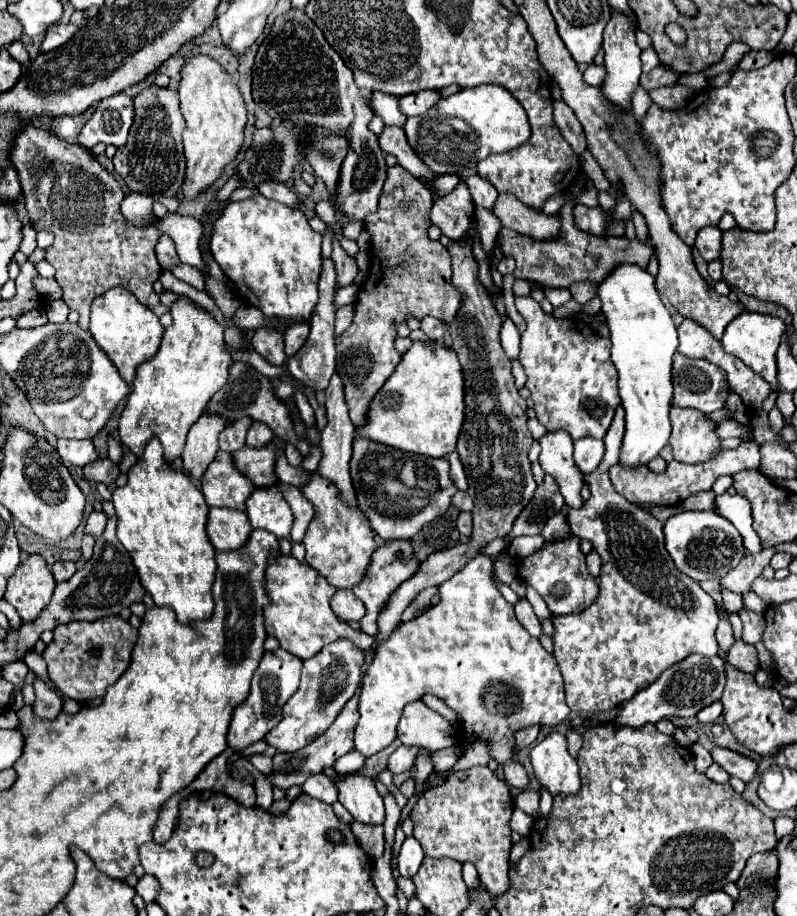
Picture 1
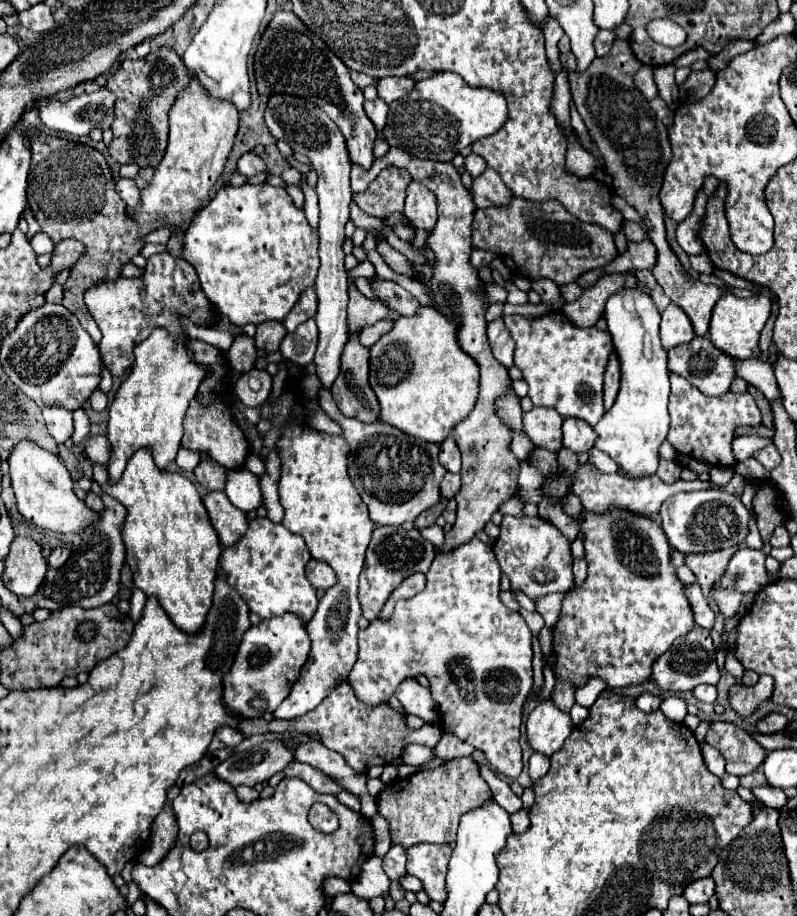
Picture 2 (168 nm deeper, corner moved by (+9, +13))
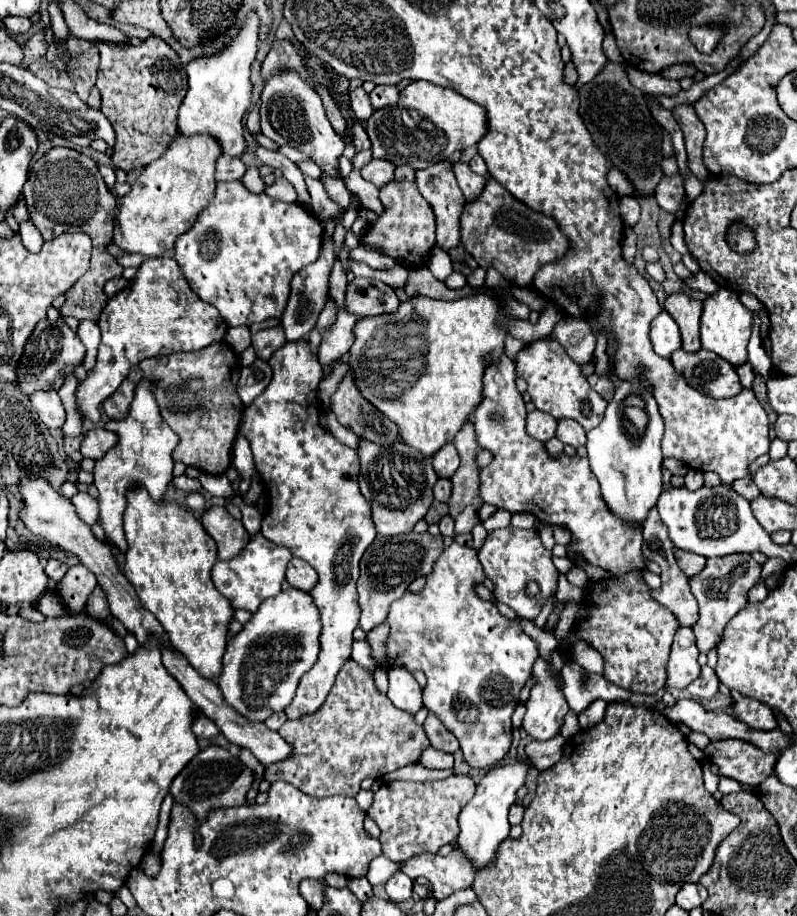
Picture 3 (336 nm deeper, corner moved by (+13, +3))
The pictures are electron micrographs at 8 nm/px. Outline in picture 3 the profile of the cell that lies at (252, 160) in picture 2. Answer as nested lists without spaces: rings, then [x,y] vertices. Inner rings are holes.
[[[221,155],[217,159],[217,181],[233,181],[233,179],[241,179],[245,173],[245,163],[239,157],[229,157],[229,155]]]

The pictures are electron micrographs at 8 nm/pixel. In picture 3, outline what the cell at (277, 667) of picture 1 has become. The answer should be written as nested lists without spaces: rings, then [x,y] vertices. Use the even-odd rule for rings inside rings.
[[[287,589],[265,599],[243,629],[227,641],[219,689],[225,701],[249,721],[265,721],[271,713],[283,711],[295,697],[297,683],[319,655],[321,619],[311,593]]]

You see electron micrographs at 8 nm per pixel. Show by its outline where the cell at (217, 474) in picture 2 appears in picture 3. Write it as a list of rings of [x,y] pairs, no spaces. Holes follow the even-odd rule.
[[[187,475],[173,477],[173,485],[175,485],[177,489],[183,489],[183,491],[187,491],[187,493],[191,493],[191,491],[201,491],[201,485],[199,485],[199,481],[197,481],[197,479],[191,479],[191,477],[187,477]]]

